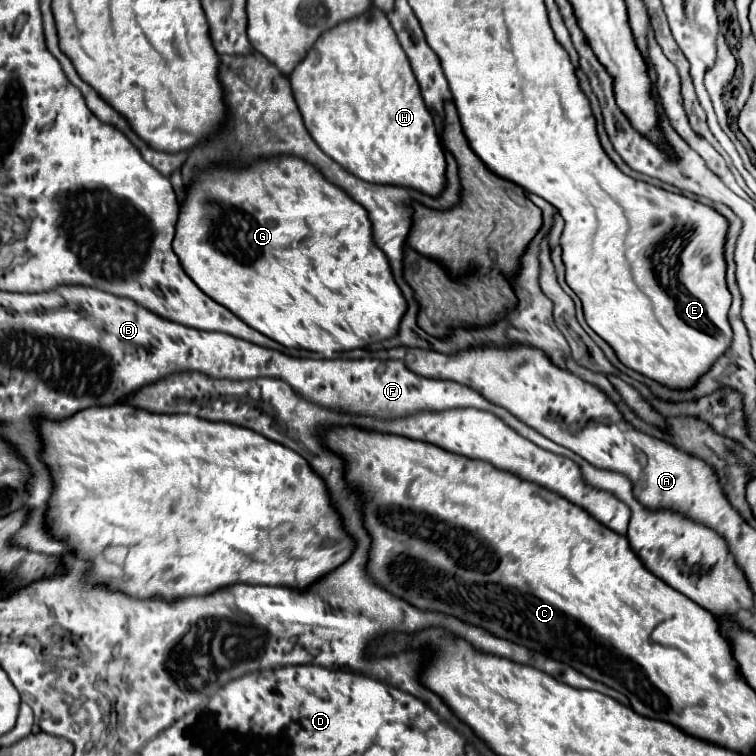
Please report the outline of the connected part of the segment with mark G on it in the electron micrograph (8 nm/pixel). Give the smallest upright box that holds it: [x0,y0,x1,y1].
[174,156,408,356]

